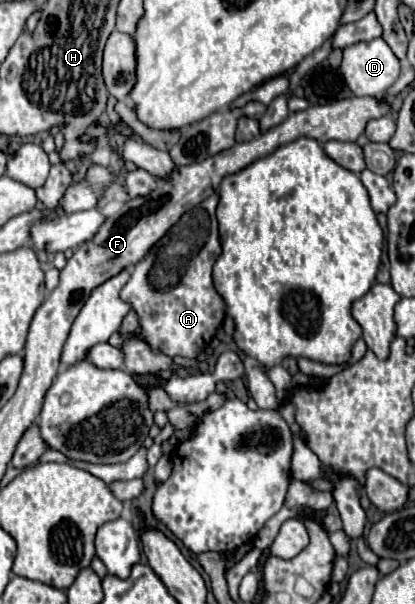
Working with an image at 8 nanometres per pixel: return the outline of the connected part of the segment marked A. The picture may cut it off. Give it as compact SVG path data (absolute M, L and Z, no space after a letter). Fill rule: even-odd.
M212 194L200 206L186 212L178 224L134 266L122 298L132 304L140 316L142 338L168 356L196 360L206 344L214 338L226 318L226 304L212 280L212 266L222 254L218 222L218 194Z

